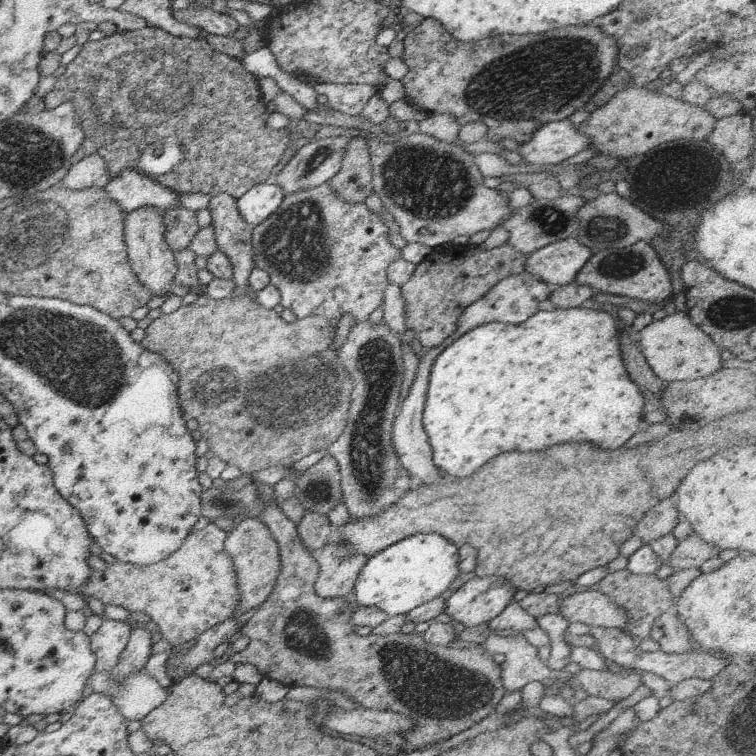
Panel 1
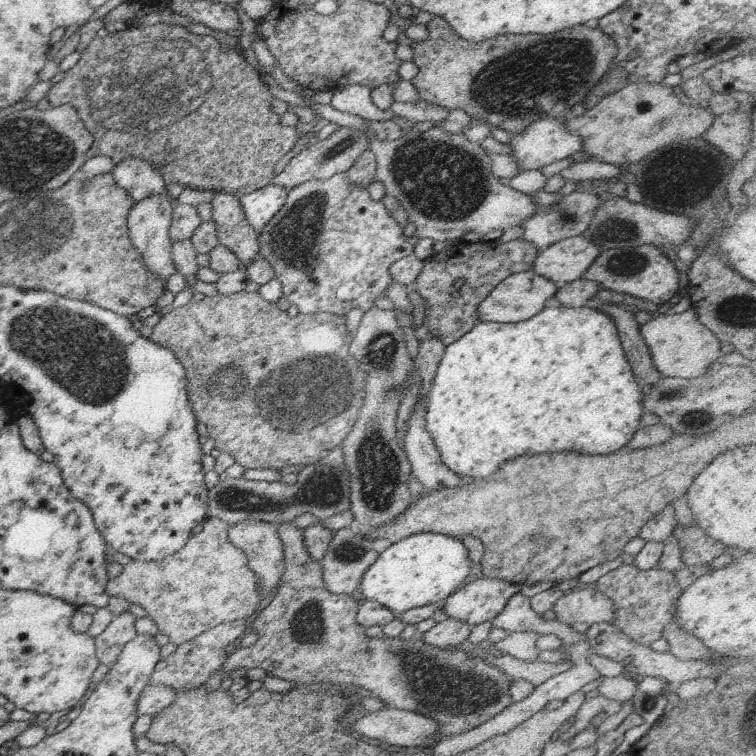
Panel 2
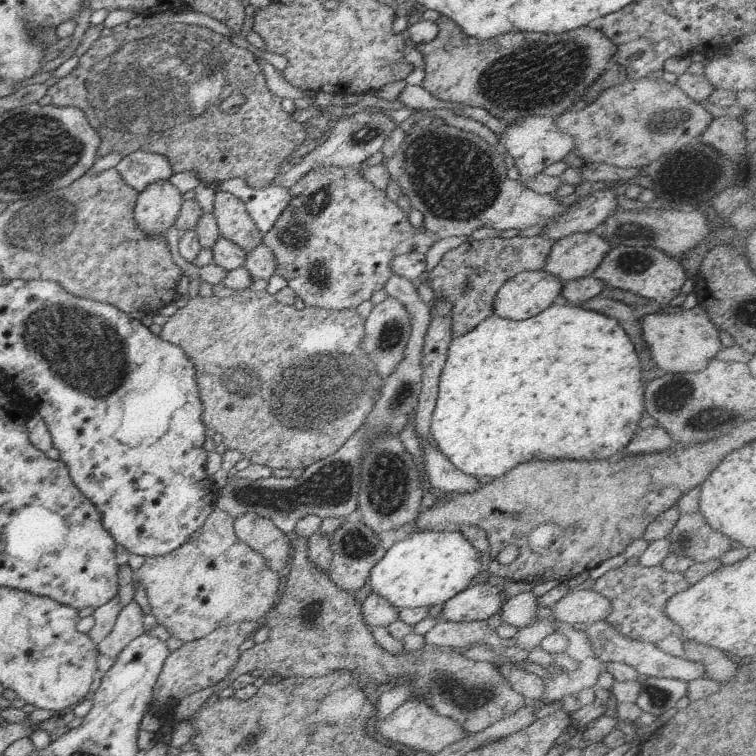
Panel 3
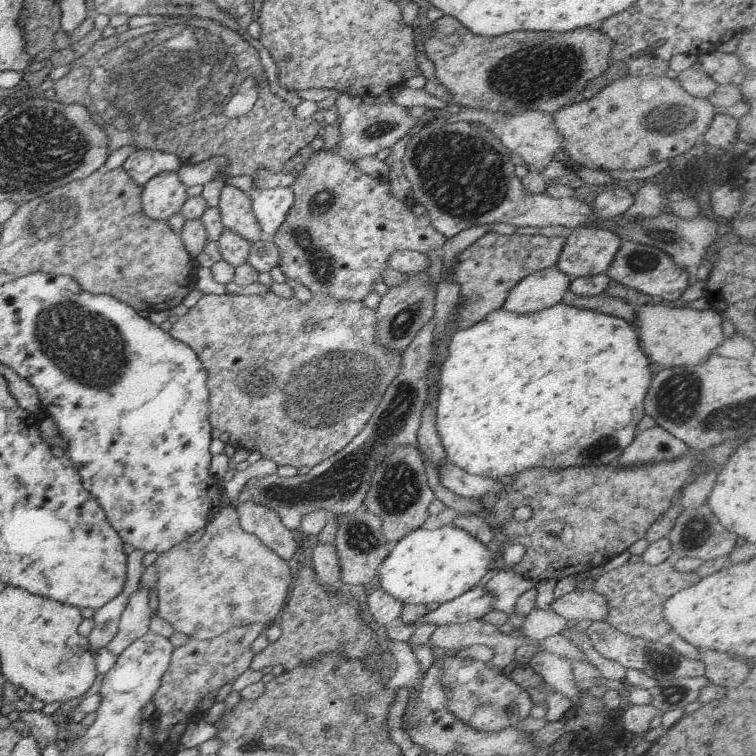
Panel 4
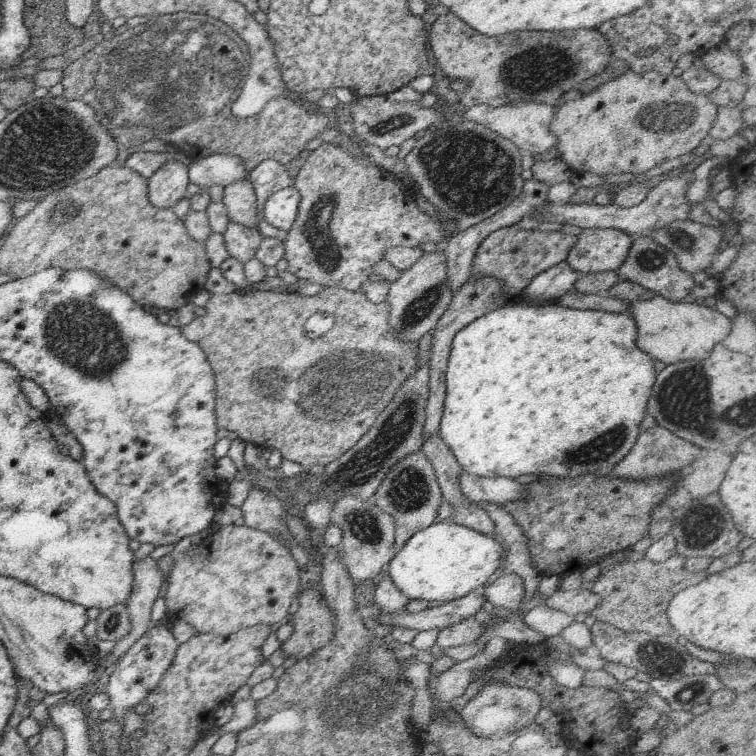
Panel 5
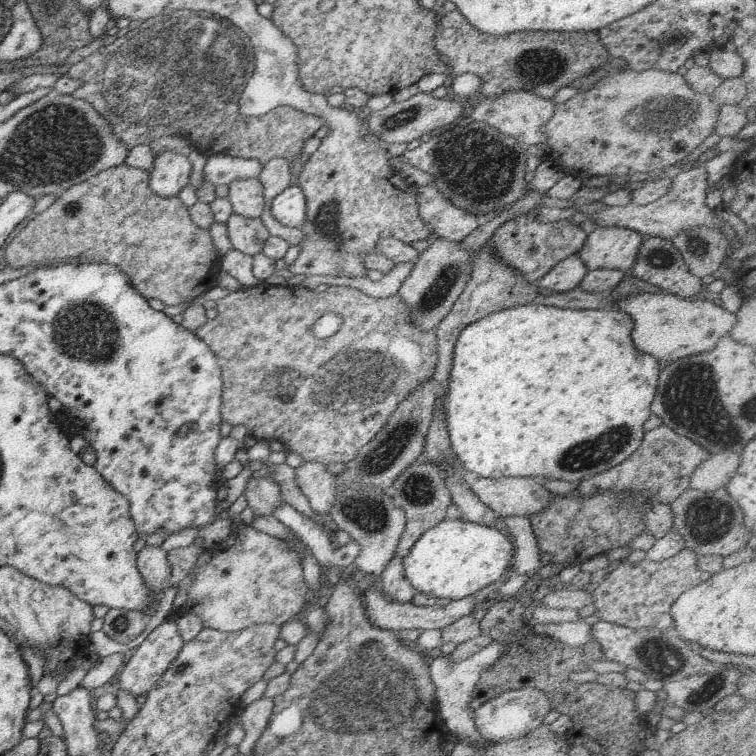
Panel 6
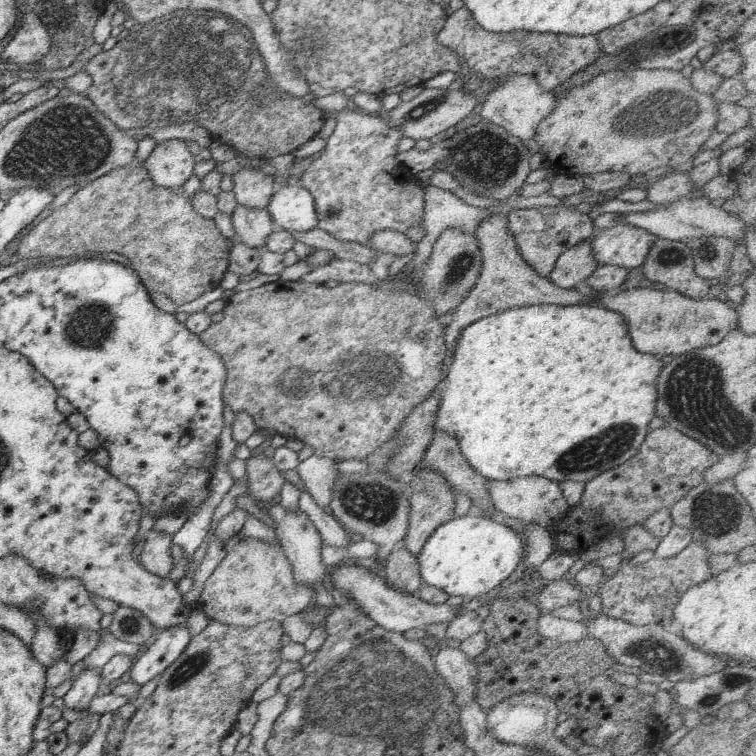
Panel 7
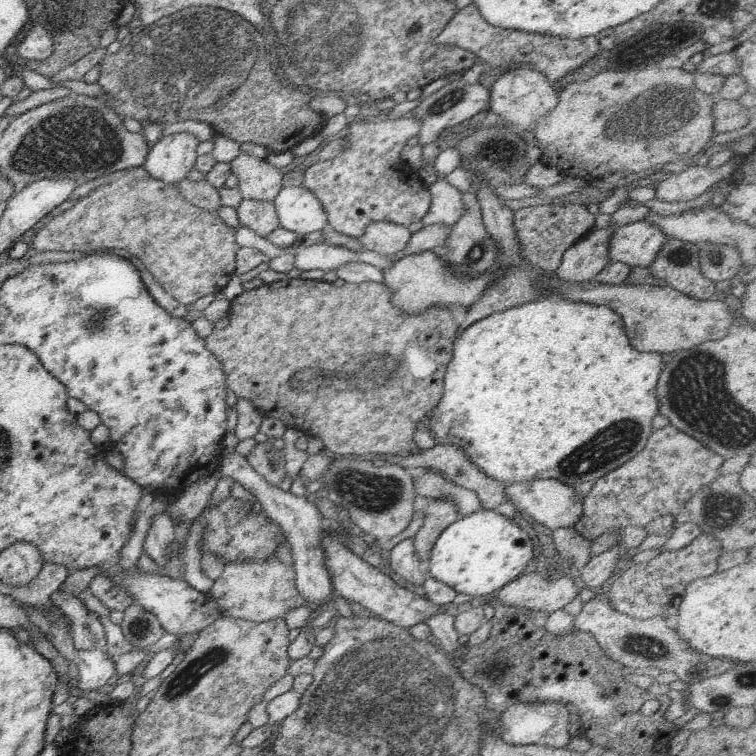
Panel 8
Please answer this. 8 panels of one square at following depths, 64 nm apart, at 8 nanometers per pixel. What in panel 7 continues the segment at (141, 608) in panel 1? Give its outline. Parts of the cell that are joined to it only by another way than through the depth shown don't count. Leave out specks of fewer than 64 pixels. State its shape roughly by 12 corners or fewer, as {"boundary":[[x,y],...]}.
{"boundary":[[244,537],[196,601],[229,627],[311,603],[282,548]]}

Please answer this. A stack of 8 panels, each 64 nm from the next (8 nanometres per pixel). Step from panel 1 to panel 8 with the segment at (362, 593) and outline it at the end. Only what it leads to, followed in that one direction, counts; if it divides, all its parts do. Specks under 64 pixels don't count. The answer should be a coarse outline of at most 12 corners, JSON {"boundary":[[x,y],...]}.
{"boundary":[[483,509],[438,537],[427,576],[481,598],[517,579],[537,542]]}

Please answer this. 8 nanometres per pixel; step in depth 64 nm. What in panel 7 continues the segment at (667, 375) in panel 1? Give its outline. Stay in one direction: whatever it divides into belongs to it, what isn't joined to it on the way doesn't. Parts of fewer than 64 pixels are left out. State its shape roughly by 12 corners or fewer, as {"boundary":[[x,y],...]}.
{"boundary":[[636,287],[598,305],[630,324],[636,350],[658,356],[716,344],[736,308],[668,288]]}

